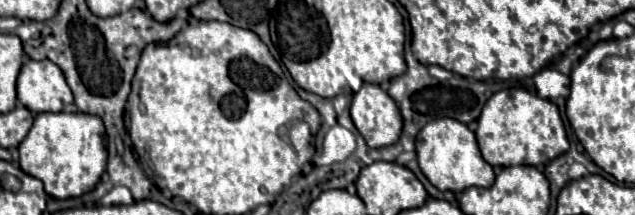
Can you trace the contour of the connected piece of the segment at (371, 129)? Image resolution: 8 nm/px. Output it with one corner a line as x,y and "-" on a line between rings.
363,84
363,88
353,94
351,118
371,148
395,144
403,128
395,100
377,84

